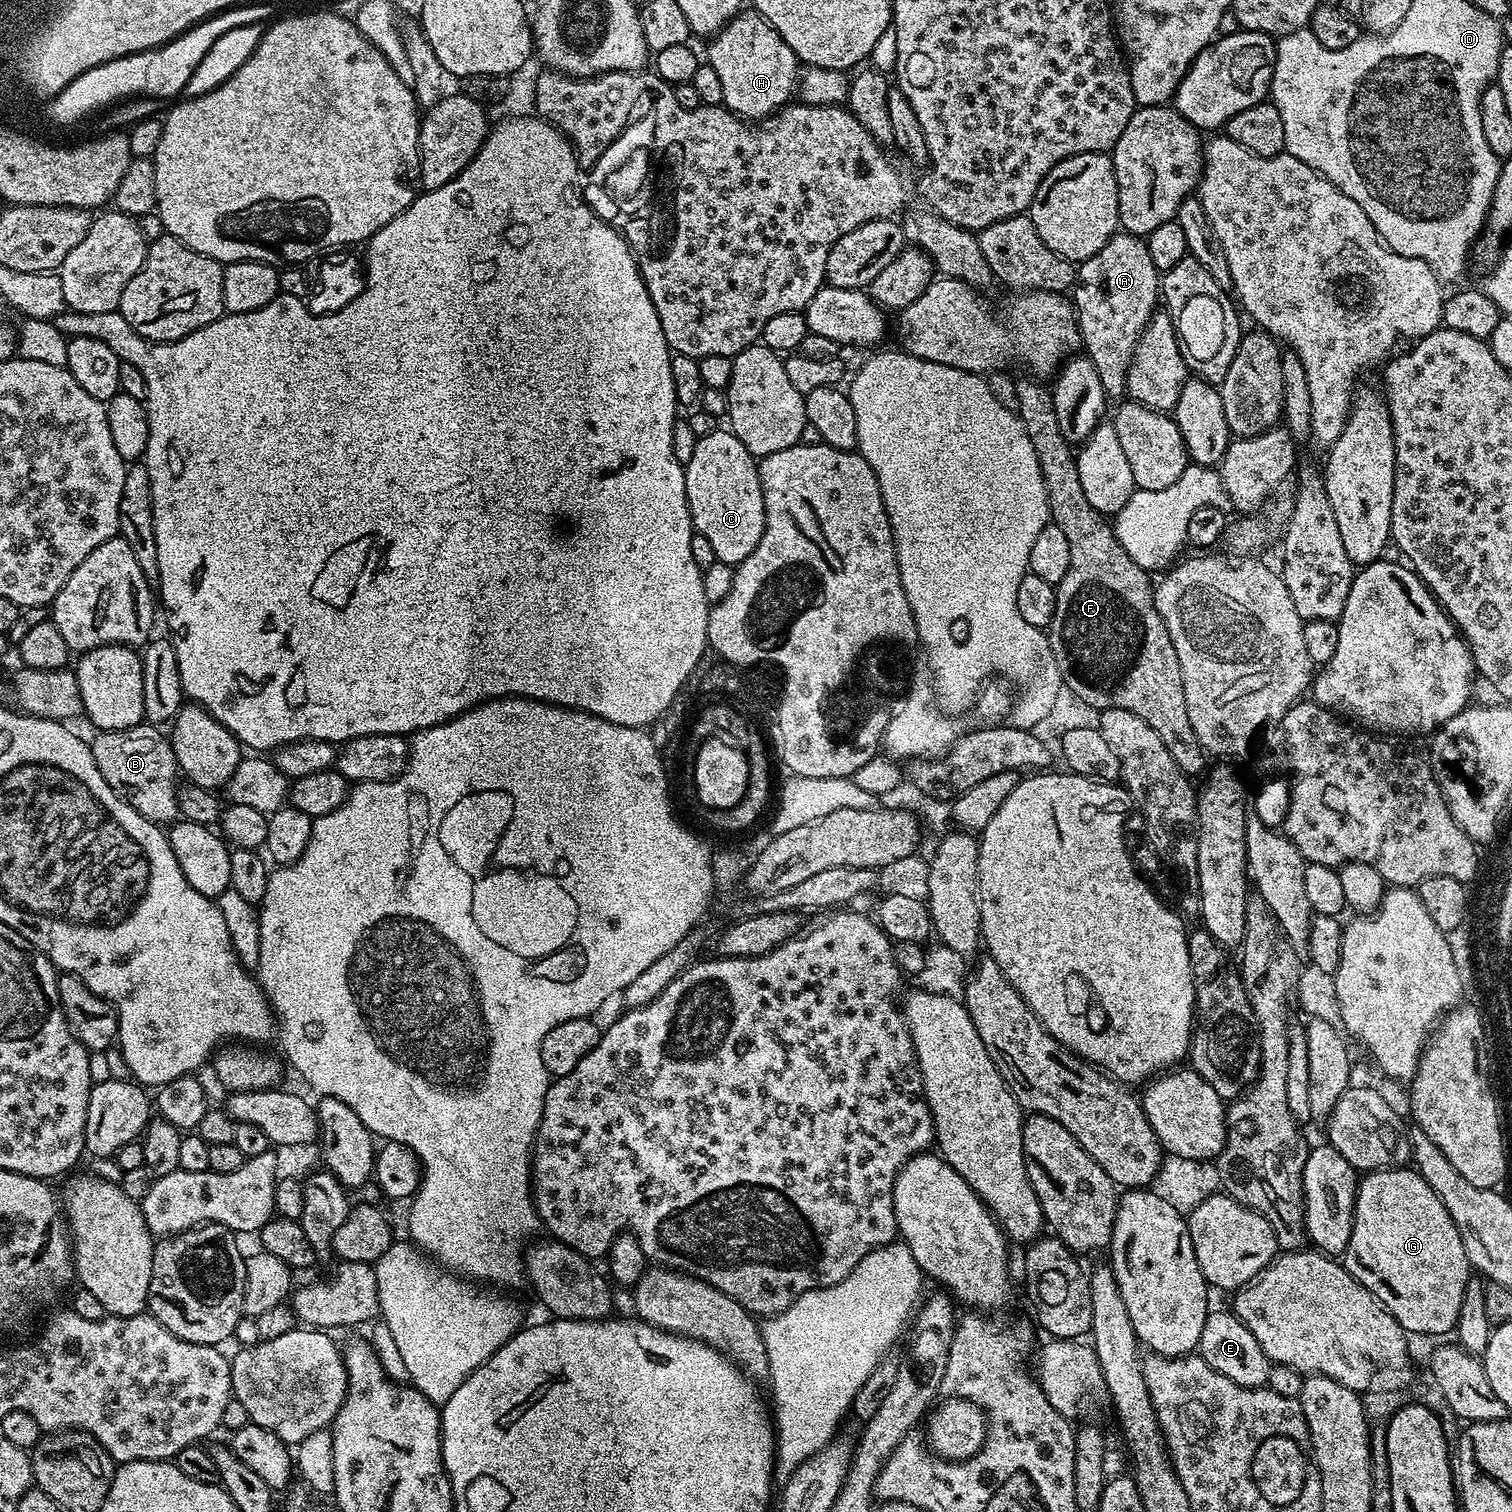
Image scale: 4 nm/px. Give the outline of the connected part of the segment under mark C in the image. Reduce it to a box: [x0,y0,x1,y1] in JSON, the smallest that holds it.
[684,430,764,566]

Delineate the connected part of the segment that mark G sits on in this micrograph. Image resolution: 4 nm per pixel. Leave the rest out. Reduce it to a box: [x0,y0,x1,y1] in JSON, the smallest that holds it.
[1342,1167,1470,1336]

